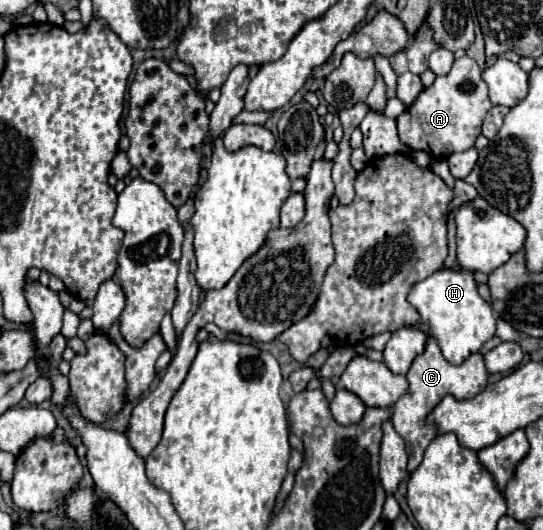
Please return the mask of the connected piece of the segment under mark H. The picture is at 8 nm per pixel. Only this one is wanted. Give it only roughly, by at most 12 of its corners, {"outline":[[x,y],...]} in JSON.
{"outline":[[439,270],[407,300],[445,360],[495,334],[469,270]]}

